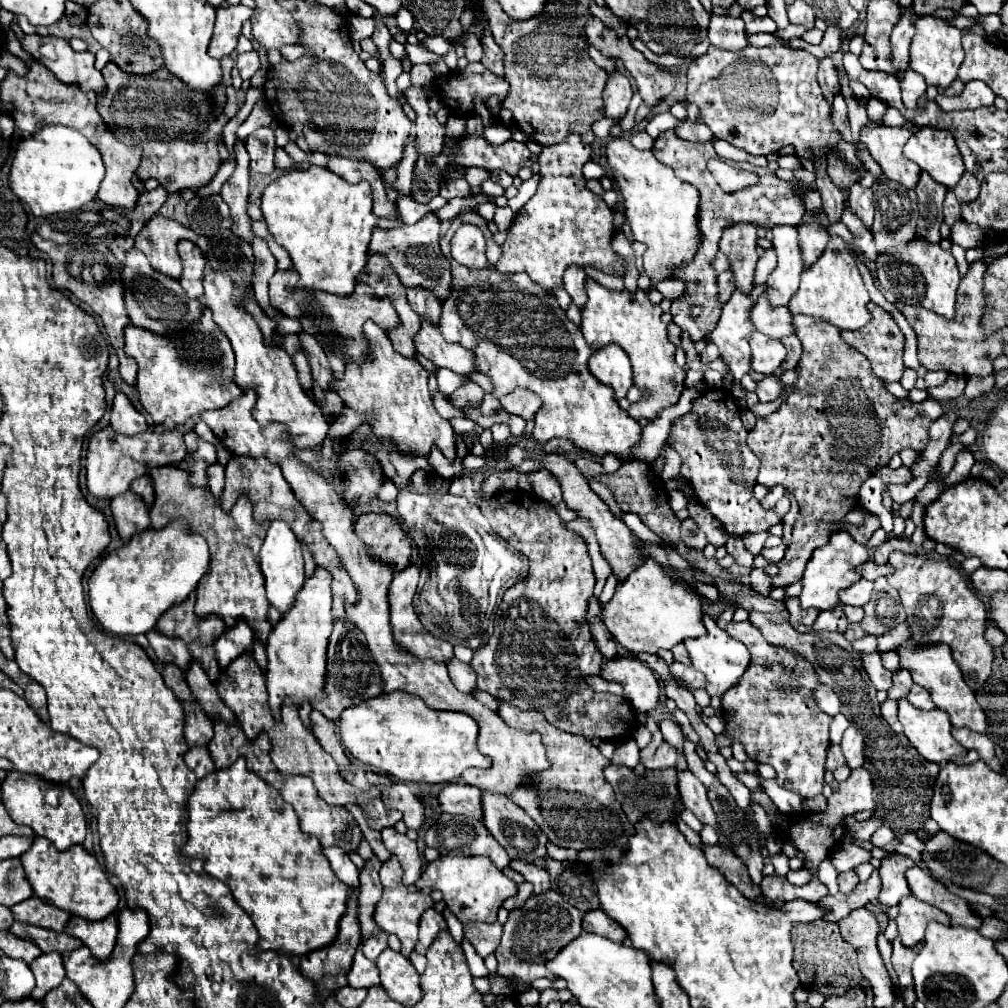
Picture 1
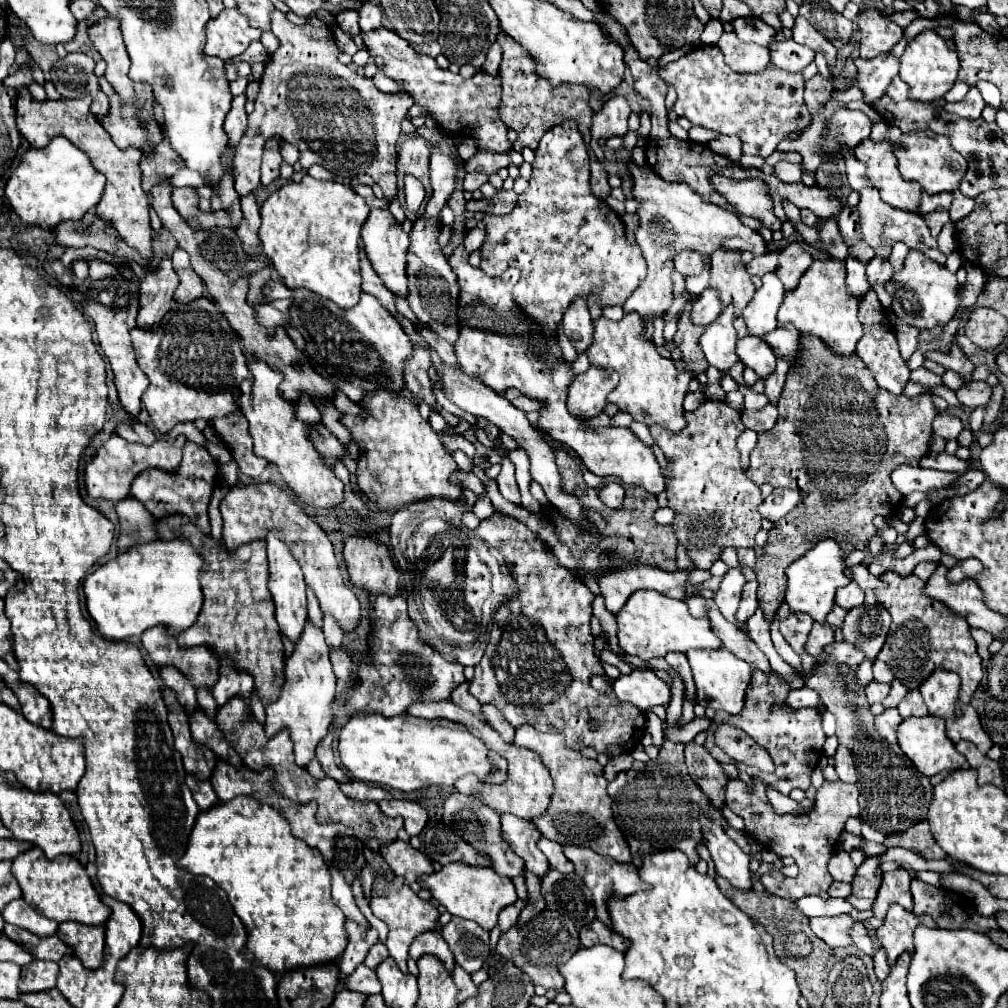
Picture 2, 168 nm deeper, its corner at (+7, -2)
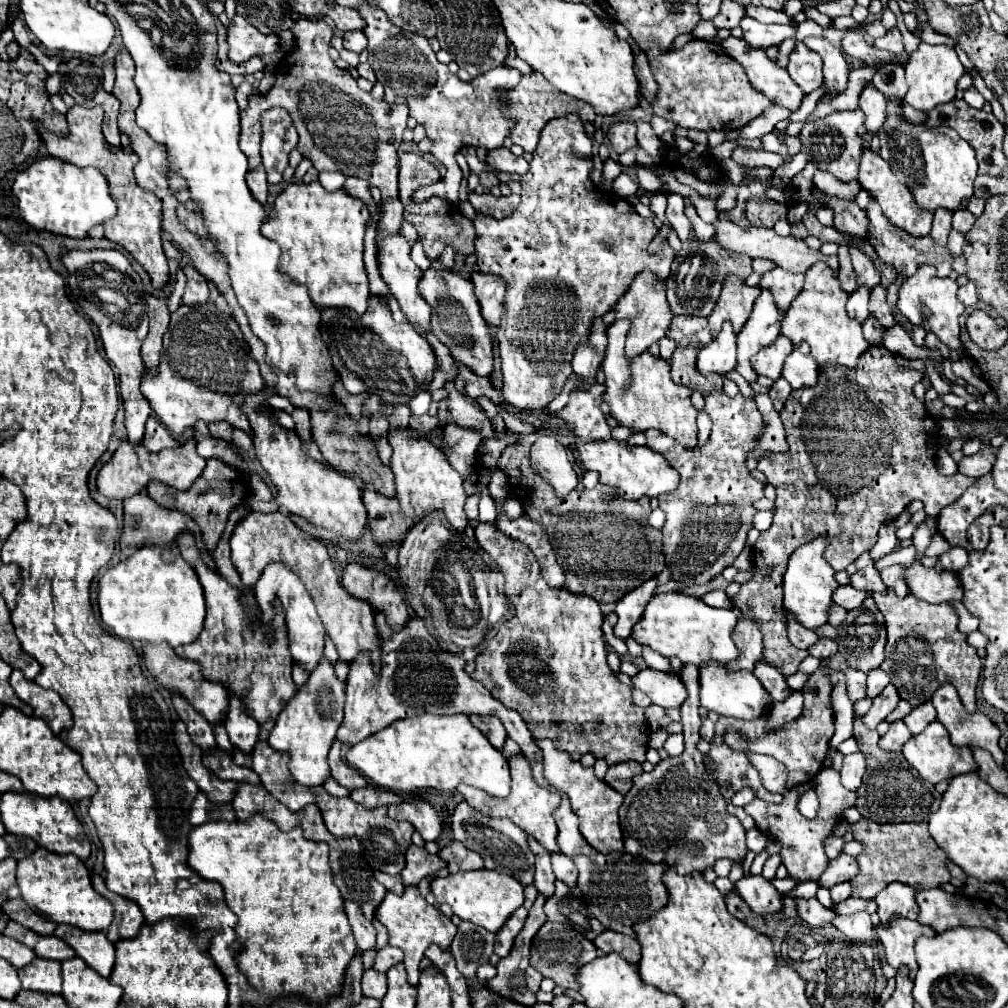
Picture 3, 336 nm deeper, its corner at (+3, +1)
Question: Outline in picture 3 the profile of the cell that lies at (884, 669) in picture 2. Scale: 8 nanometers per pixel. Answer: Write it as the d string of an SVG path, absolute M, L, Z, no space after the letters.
M878 668L878 670L872 670L870 674L868 674L868 684L866 684L866 696L868 698L876 698L882 690L884 690L884 686L890 682L890 676L882 670L882 668Z

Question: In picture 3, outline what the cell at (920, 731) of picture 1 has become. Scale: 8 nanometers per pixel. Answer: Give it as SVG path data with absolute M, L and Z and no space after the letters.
M936 720L932 722L930 726L926 726L924 732L920 732L918 736L912 736L906 746L902 748L902 754L906 758L906 762L928 782L932 784L938 784L942 780L948 780L948 778L954 778L958 774L966 774L966 772L976 772L978 770L978 764L974 762L974 756L972 756L972 750L970 748L956 748L954 744L950 744L950 736L948 736L948 730Z

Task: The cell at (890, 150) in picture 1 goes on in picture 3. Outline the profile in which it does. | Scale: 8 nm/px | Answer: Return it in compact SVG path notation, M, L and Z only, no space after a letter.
M866 150L862 154L862 162L860 162L860 174L858 174L858 182L862 184L862 188L874 198L878 200L882 212L886 214L886 218L896 224L898 228L906 230L910 236L914 238L922 238L922 236L928 236L930 234L930 228L932 228L932 214L918 208L918 204L914 202L914 196L910 194L910 190L906 186L902 186L898 182L898 178L894 176L894 172L890 170L890 166L886 162L882 162L880 154L872 152L872 150Z

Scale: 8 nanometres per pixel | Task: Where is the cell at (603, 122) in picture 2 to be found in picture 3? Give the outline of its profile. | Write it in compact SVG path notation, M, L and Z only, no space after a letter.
M618 122L608 130L608 140L616 154L622 154L634 146L638 146L636 140L636 124L634 122Z

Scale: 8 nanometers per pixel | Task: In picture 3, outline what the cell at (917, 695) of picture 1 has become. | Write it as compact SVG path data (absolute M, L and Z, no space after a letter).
M924 702L922 706L918 706L918 708L914 708L906 718L904 718L904 722L906 722L906 726L908 726L908 730L912 732L912 734L920 734L930 722L934 722L936 720L936 710L934 710L934 706L932 706L932 702Z

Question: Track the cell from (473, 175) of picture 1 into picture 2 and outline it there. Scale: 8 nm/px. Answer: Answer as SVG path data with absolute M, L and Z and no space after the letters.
M468 173L464 177L464 191L476 191L486 181L488 181L488 177L484 173Z

